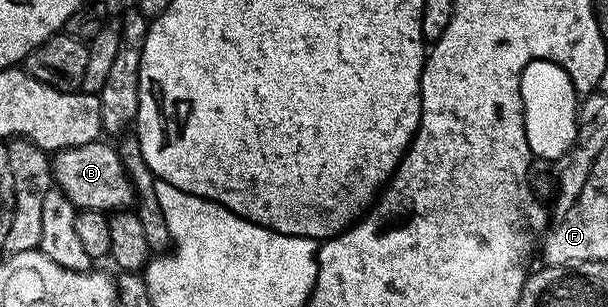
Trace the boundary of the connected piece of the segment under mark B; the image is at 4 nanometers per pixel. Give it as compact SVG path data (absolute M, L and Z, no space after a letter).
M104 141L64 148L52 159L52 183L73 201L75 208L103 213L125 212L135 206L134 187L117 150Z

